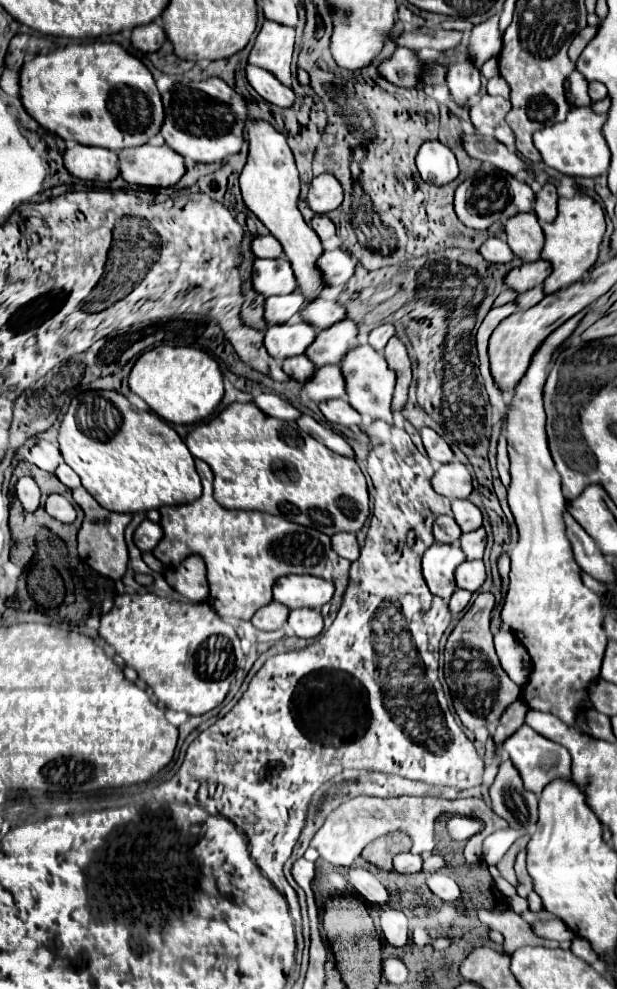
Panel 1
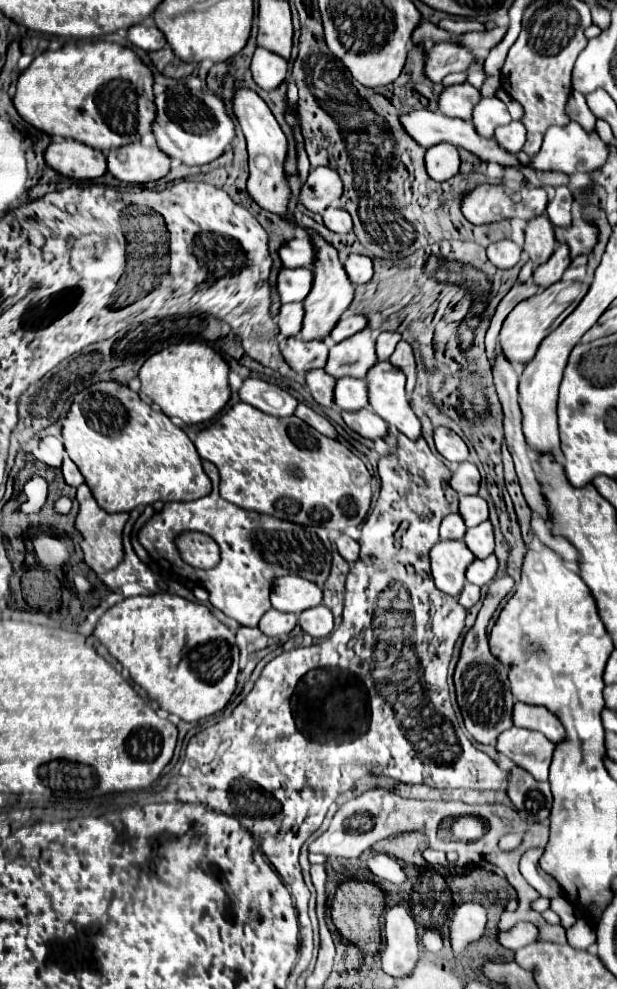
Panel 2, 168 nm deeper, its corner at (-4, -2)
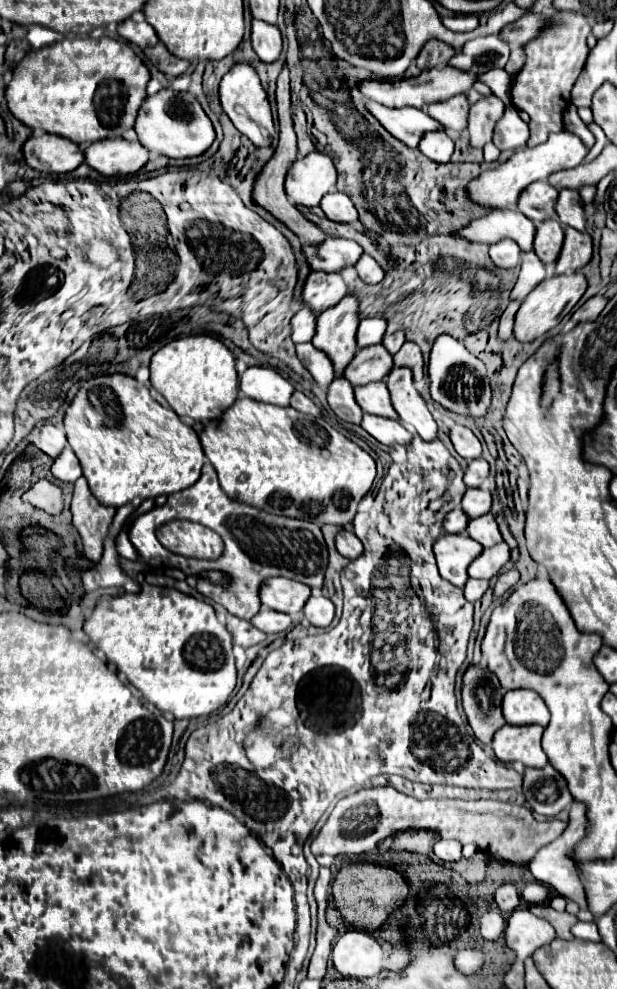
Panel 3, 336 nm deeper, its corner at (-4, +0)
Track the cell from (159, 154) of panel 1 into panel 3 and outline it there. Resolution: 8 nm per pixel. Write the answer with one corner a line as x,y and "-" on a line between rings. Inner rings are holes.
134,129
121,137
95,141
85,149
85,163
109,177
137,173
149,161
149,151
139,143

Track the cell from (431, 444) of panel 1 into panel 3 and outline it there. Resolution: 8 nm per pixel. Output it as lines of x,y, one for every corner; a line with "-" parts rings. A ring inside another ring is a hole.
463,425
451,427
451,441
457,449
457,453
463,459
477,459
481,457
481,441
475,437
475,433

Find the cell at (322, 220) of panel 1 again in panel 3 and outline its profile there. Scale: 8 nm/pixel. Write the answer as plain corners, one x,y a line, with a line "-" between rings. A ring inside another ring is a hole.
339,191
327,193
327,197
323,197
321,201
321,209
335,223
355,223
359,219
353,201

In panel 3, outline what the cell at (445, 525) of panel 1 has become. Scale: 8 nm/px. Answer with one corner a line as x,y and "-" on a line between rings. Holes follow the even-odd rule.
453,509
445,517
445,531
447,533
465,533
467,521
469,521
469,517
463,513
463,509

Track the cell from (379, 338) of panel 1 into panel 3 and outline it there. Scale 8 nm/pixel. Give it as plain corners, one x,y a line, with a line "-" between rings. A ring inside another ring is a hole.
397,331
397,333
393,333
393,335
385,335
385,339
383,339
383,345
385,345
385,349
387,349
391,355
395,355
395,353
401,349
403,343
405,343
403,331

